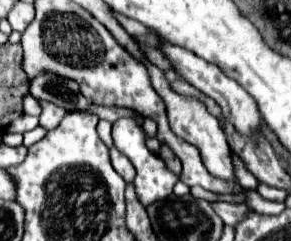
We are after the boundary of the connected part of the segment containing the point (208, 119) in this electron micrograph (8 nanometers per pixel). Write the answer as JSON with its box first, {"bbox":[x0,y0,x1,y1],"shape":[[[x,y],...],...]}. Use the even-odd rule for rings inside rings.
{"bbox":[147,63,237,183],"shape":[[[147,63],[147,69],[149,69],[149,75],[151,75],[151,83],[153,83],[153,89],[161,95],[161,99],[165,101],[167,105],[167,115],[169,115],[169,125],[171,125],[171,131],[185,139],[187,143],[195,145],[201,153],[201,159],[207,167],[209,173],[213,173],[213,177],[221,179],[221,181],[229,181],[229,183],[237,183],[237,177],[235,177],[235,165],[233,165],[233,155],[231,155],[231,147],[227,145],[227,137],[223,133],[223,129],[219,127],[219,121],[217,117],[213,117],[205,105],[197,99],[189,99],[189,97],[183,97],[183,95],[177,95],[171,91],[167,79],[163,77],[163,71],[157,69],[155,65]]]}

